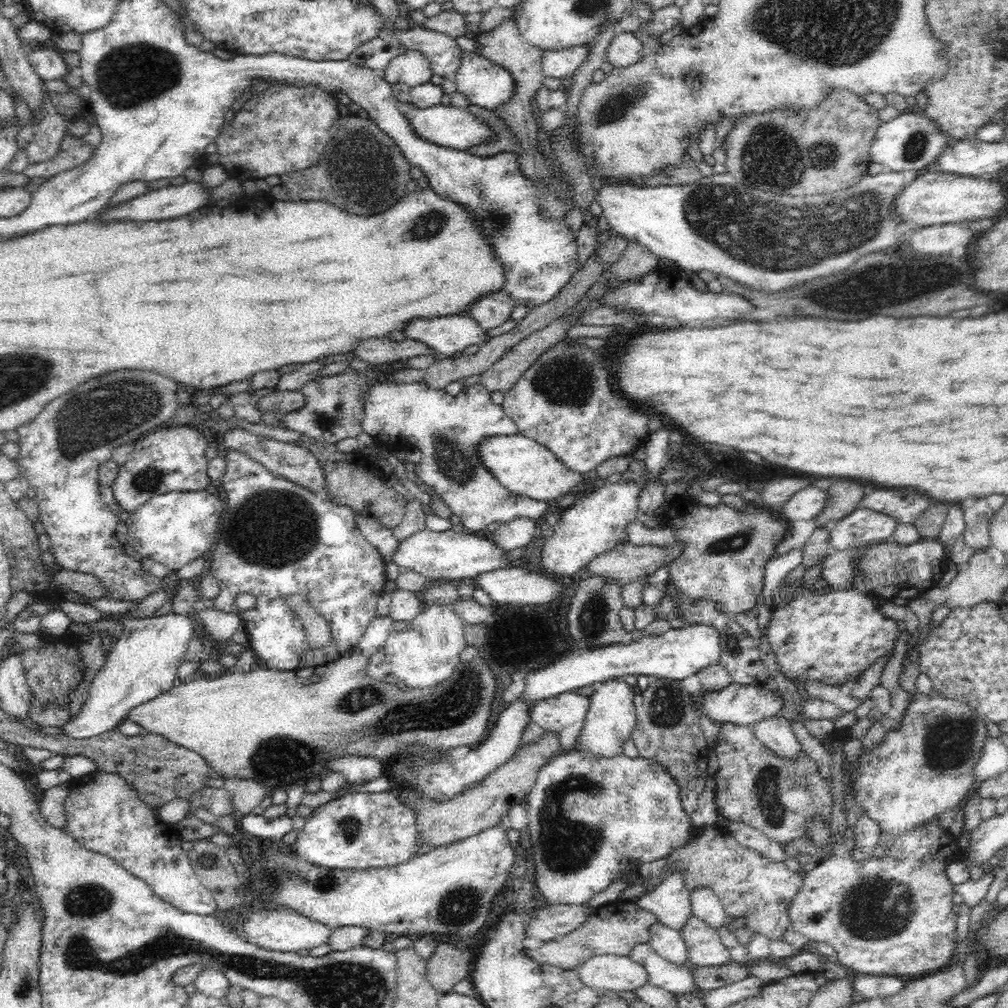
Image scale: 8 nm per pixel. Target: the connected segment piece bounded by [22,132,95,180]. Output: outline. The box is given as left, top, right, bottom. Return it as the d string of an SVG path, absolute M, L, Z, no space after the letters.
M65 132L62 137L61 148L56 156L43 164L29 164L22 174L30 180L33 178L50 179L60 172L84 163L94 155L94 152L94 146L84 142L82 137Z

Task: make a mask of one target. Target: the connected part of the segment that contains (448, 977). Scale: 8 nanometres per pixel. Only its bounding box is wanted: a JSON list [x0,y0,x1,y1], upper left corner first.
[427,942,470,994]

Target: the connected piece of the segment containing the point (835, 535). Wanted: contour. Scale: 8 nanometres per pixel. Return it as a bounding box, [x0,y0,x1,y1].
[830,508,899,550]

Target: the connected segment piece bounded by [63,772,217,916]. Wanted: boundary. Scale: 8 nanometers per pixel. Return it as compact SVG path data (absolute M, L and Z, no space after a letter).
M91 773L72 783L70 794L65 800L65 826L63 829L78 844L92 852L99 852L113 858L118 866L125 868L132 876L143 880L156 896L174 909L188 914L212 915L217 910L212 892L198 878L192 866L188 851L182 848L180 832L175 824L161 821L155 809L150 808L138 793L120 776L112 773Z

